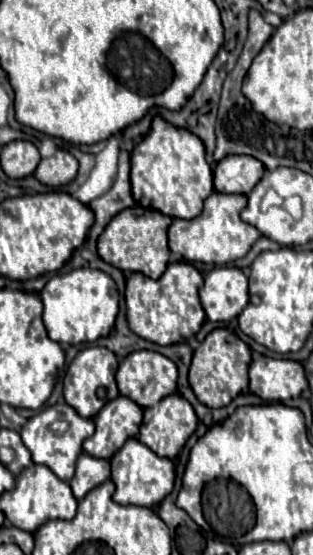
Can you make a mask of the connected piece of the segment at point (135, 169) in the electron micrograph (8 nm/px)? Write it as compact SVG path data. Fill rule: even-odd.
M162 115L152 119L148 135L138 141L130 153L130 183L138 205L180 219L198 217L204 199L214 191L212 169L206 163L202 139L184 127L172 125Z

